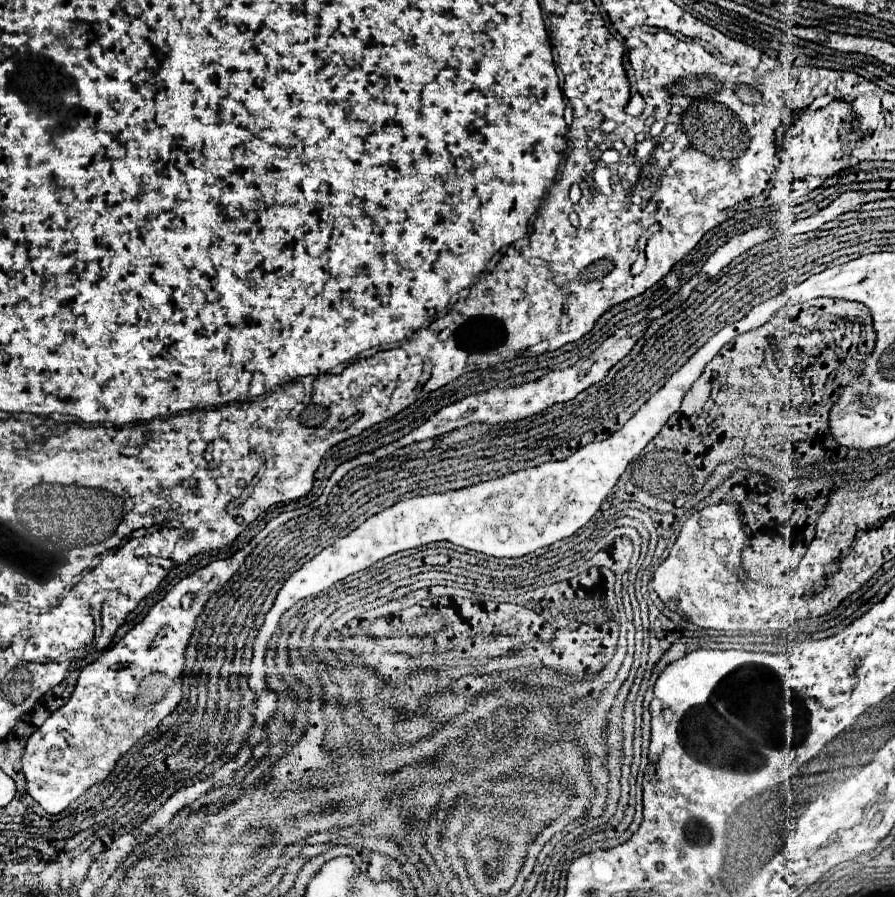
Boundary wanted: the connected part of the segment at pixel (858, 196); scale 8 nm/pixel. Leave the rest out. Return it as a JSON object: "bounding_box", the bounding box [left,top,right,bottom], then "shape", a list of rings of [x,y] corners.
{"bounding_box":[815,192,873,224],"shape":[[[845,192],[835,202],[831,202],[827,208],[819,210],[815,216],[821,216],[823,224],[829,220],[835,220],[835,216],[841,216],[845,212],[853,212],[855,208],[863,206],[865,202],[873,202],[873,200],[867,200],[867,194],[869,192]]]}

